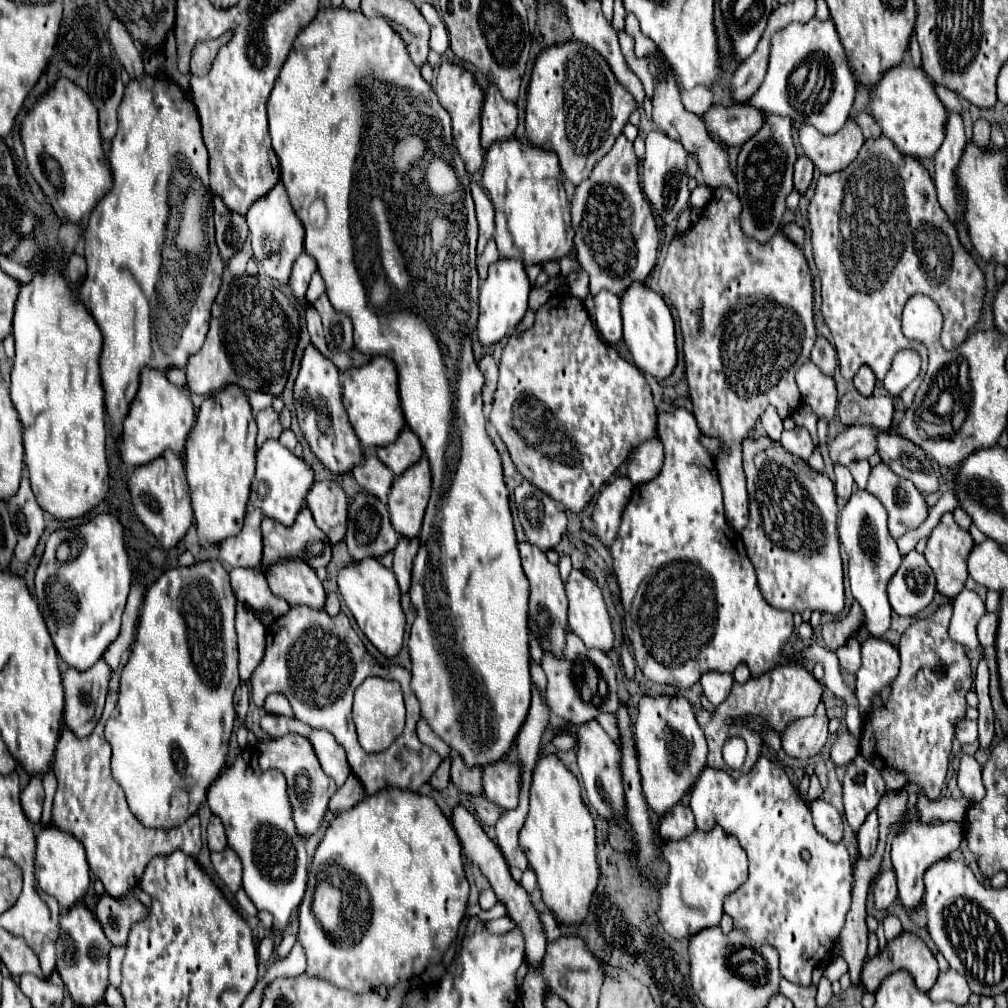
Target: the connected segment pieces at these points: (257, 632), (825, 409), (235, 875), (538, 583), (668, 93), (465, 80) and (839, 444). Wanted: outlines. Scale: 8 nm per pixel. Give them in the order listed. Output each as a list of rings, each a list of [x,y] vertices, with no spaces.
[[[238,604],[236,606],[236,633],[239,652],[239,675],[241,681],[251,678],[253,672],[262,662],[264,642],[266,642],[266,628],[256,620],[256,614],[250,606]]]
[[[806,362],[796,372],[796,384],[800,388],[804,404],[808,404],[814,414],[828,424],[834,422],[838,412],[838,392],[830,376],[824,376],[816,364]]]
[[[230,846],[226,850],[212,852],[212,866],[216,868],[218,876],[226,882],[230,892],[236,894],[236,890],[242,886],[242,862],[238,854]]]
[[[528,542],[520,544],[520,556],[522,556],[524,574],[526,574],[528,582],[530,582],[528,626],[534,632],[536,640],[540,644],[546,644],[546,646],[542,646],[544,650],[554,652],[556,656],[560,656],[560,650],[564,646],[564,634],[566,634],[566,628],[568,628],[568,622],[566,622],[568,600],[566,600],[566,594],[564,594],[564,582],[560,578],[558,566],[550,564],[548,558],[546,558],[546,554],[542,550],[538,550],[538,546],[532,546]]]
[[[652,54],[652,58],[658,64],[658,72],[654,74],[656,88],[654,88],[654,98],[652,98],[652,122],[658,128],[662,128],[666,134],[678,134],[680,142],[684,144],[684,148],[698,154],[700,166],[702,166],[702,172],[704,172],[704,180],[706,180],[706,184],[710,188],[728,186],[728,188],[736,190],[736,178],[734,178],[734,174],[732,174],[732,170],[728,166],[728,154],[726,154],[726,150],[710,138],[710,134],[706,132],[704,120],[684,108],[680,90],[678,90],[678,86],[674,82],[674,76],[672,76],[672,70],[670,70],[668,62],[664,58],[660,58],[660,56],[654,56],[654,54]]]
[[[442,62],[438,68],[438,78],[436,78],[436,94],[438,94],[440,104],[448,110],[452,118],[452,134],[454,134],[458,152],[462,160],[466,162],[466,170],[470,174],[476,174],[484,164],[484,150],[480,146],[480,108],[482,108],[484,92],[476,84],[474,76],[466,72],[462,66]]]
[[[850,426],[848,432],[839,434],[827,443],[832,462],[849,466],[854,456],[868,460],[874,454],[876,432],[878,430],[872,430],[872,426]]]

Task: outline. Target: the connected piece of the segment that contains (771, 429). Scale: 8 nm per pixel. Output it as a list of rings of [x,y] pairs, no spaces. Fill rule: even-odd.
[[[768,406],[768,410],[762,414],[760,422],[762,422],[762,428],[766,430],[766,434],[770,438],[780,440],[780,434],[782,434],[782,418],[776,414],[776,410],[772,406]]]

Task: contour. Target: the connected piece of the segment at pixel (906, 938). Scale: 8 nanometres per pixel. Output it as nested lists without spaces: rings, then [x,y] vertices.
[[[902,932],[900,936],[896,936],[894,940],[890,940],[890,942],[886,944],[886,948],[880,950],[874,958],[868,958],[868,960],[866,960],[866,964],[864,964],[864,968],[862,968],[862,984],[864,984],[864,988],[866,988],[868,992],[876,992],[878,986],[880,986],[880,982],[882,982],[888,974],[892,974],[892,972],[896,972],[896,970],[900,970],[900,968],[906,968],[906,970],[914,976],[916,986],[918,986],[918,990],[922,990],[922,992],[928,992],[930,986],[934,986],[934,982],[936,982],[936,978],[938,978],[938,962],[936,962],[936,958],[934,958],[934,954],[928,950],[928,946],[922,942],[922,938],[916,936],[916,934],[910,934],[910,932]]]

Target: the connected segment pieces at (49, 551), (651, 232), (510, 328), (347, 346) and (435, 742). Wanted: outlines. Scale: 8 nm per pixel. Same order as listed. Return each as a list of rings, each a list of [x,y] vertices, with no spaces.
[[[98,514],[98,516],[90,518],[86,524],[80,526],[78,536],[84,540],[84,546],[82,546],[80,554],[68,562],[60,562],[56,558],[58,546],[70,538],[68,530],[60,528],[48,538],[42,562],[36,570],[34,586],[36,586],[36,600],[40,604],[40,610],[44,614],[46,626],[50,630],[50,636],[56,644],[60,658],[68,666],[74,666],[78,670],[88,670],[90,666],[94,666],[96,660],[102,658],[108,644],[120,632],[120,618],[122,618],[126,598],[130,592],[130,582],[132,582],[132,566],[130,566],[130,556],[128,556],[128,546],[126,546],[126,530],[124,530],[124,524],[120,522],[118,516]]]
[[[620,136],[614,148],[596,164],[592,176],[576,188],[572,198],[572,226],[574,226],[574,246],[578,252],[578,260],[582,270],[590,276],[590,290],[598,294],[600,290],[610,290],[614,294],[622,294],[632,282],[644,282],[648,274],[654,270],[658,260],[658,226],[656,218],[646,202],[640,176],[638,176],[638,158],[634,154],[634,146],[626,136]]]
[[[500,258],[496,264],[490,266],[488,278],[484,280],[484,284],[480,284],[480,316],[476,328],[476,336],[484,346],[492,346],[514,332],[528,310],[530,290],[532,286],[522,262],[514,258]]]
[[[322,294],[314,306],[324,324],[324,336],[328,348],[334,354],[350,354],[350,350],[354,350],[354,344],[352,344],[352,324],[348,322],[348,318],[332,308],[326,294]]]
[[[420,718],[420,720],[418,720],[418,738],[420,738],[422,742],[428,742],[442,758],[446,758],[446,756],[450,754],[450,748],[432,732],[432,728],[430,728],[428,722],[426,722],[426,718]]]

